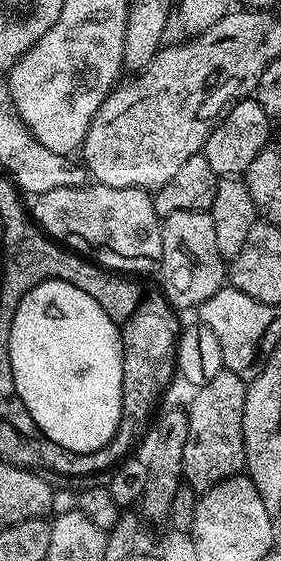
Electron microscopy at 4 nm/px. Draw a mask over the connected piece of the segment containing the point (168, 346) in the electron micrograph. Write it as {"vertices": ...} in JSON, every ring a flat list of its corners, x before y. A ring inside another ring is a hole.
{"vertices":[[155,293,155,295,147,294,131,316,123,322,120,329,122,332,122,356,124,357,124,378,121,385,121,425,117,427,114,439,108,445,94,450,90,454,74,454,72,457,67,457,66,463,70,463,70,467,66,467,63,478,74,479,75,477,94,475,106,469,107,471,111,470,123,459,127,458,133,452,131,450,135,447,140,437,142,436,143,438,147,434,150,422,157,412,156,407,172,377,175,378,176,375,176,363,171,357,175,352,178,338,181,335,182,321,180,321,178,315,179,312,167,302,165,295,161,293]]}

